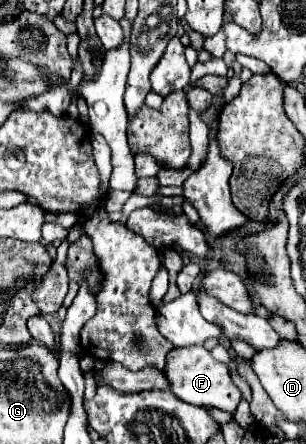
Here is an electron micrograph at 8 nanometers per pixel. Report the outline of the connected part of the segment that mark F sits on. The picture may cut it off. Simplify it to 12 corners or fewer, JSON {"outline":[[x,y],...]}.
{"outline":[[206,347],[168,355],[164,375],[190,405],[234,413],[242,393]]}

